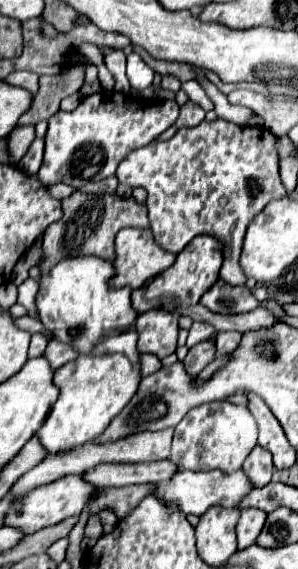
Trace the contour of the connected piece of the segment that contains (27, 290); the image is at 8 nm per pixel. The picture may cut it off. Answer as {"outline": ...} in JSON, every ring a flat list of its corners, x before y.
{"outline":[[27,278,21,286,19,286,19,296,17,296,17,304,25,306,31,316,35,316,35,294,37,294,37,288,39,288,39,282,33,280,33,278]]}

